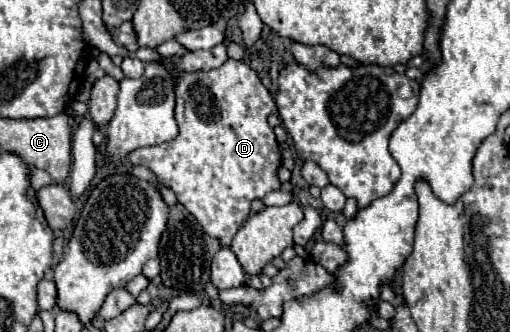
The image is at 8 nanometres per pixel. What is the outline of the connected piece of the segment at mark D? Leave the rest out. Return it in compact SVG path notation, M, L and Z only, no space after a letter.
M228 60L216 70L184 74L176 86L176 122L180 126L180 134L162 146L138 148L130 152L128 158L132 164L150 168L166 188L174 190L178 202L196 216L204 232L216 236L222 246L230 246L232 236L250 214L250 202L280 188L280 180L276 176L282 162L280 146L274 130L266 122L274 108L276 104L258 74L244 62Z

